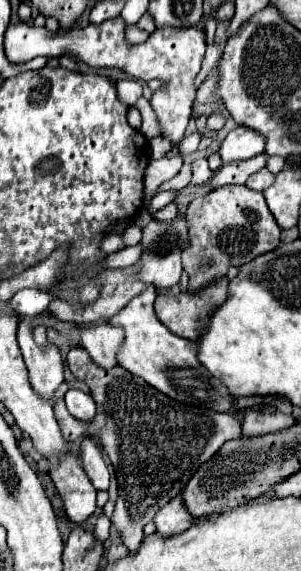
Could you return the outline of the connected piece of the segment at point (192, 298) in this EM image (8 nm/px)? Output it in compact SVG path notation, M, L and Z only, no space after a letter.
M219 279L199 293L183 293L179 297L157 295L157 319L175 335L197 341L197 319L205 315L205 307L217 307L225 301L229 279Z

